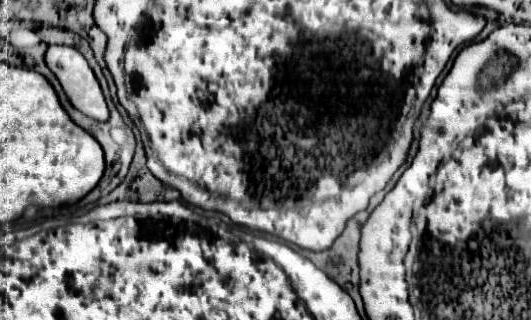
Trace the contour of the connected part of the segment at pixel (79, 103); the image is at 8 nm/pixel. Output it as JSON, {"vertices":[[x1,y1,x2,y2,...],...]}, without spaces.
{"vertices":[[48,46,46,64,58,76,66,96,76,110,98,122,110,120,108,104,102,94,100,82,96,80,86,58,76,48]]}

